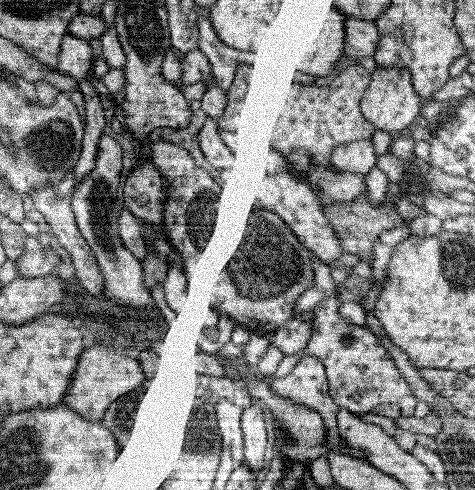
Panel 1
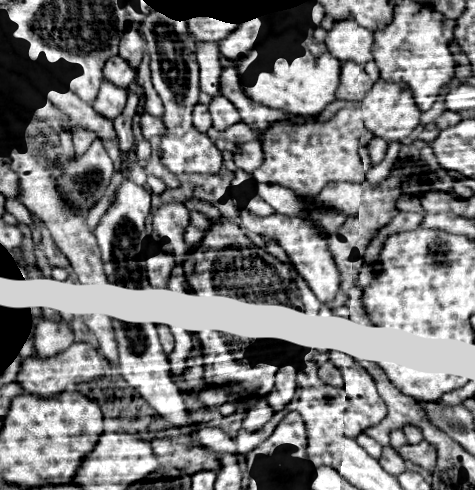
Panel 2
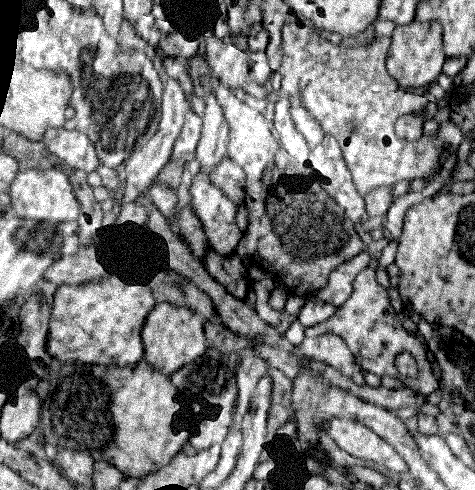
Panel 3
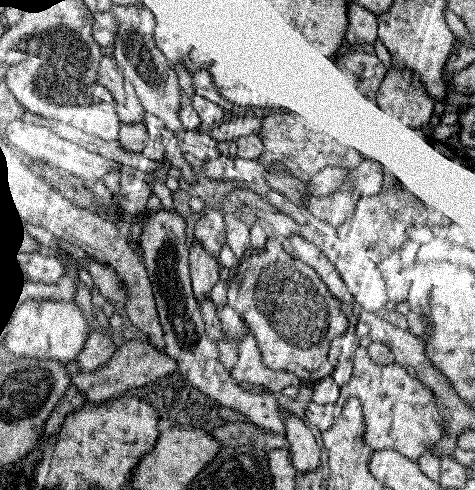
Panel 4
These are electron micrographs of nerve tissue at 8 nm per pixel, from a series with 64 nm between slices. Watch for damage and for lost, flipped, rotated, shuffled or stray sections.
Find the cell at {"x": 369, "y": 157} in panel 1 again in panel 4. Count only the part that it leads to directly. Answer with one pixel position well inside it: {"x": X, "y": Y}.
{"x": 328, "y": 181}

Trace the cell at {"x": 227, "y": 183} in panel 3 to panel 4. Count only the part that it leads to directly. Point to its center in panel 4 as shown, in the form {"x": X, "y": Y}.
{"x": 211, "y": 230}

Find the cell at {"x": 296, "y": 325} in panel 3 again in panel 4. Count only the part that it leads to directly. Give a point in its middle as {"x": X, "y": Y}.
{"x": 328, "y": 391}

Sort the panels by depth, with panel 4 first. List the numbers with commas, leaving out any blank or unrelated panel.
4, 2, 1, 3

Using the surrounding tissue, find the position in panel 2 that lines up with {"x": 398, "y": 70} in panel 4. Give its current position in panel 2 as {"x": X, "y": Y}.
{"x": 387, "y": 86}

